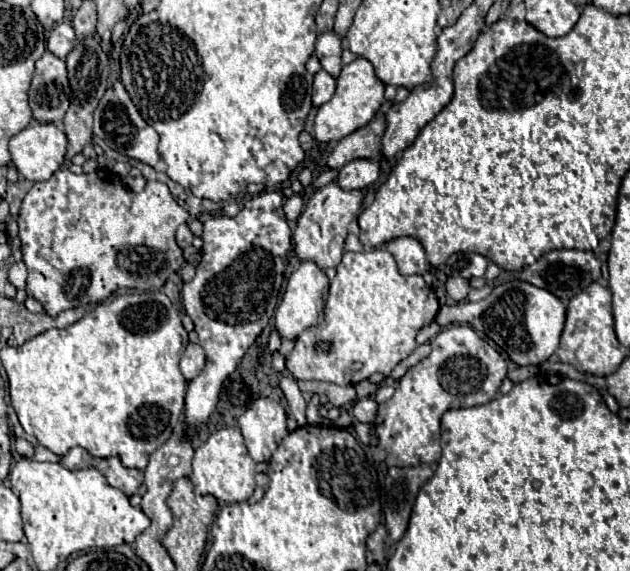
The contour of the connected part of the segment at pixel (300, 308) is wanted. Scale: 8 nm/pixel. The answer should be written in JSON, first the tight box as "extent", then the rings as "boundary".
{"extent":[275,260,329,340],"boundary":[[[303,260],[301,266],[289,276],[283,300],[281,300],[281,304],[279,304],[277,312],[275,312],[275,328],[281,334],[281,338],[295,340],[305,328],[315,326],[319,322],[319,318],[323,316],[327,290],[329,290],[327,274],[315,262]]]}

